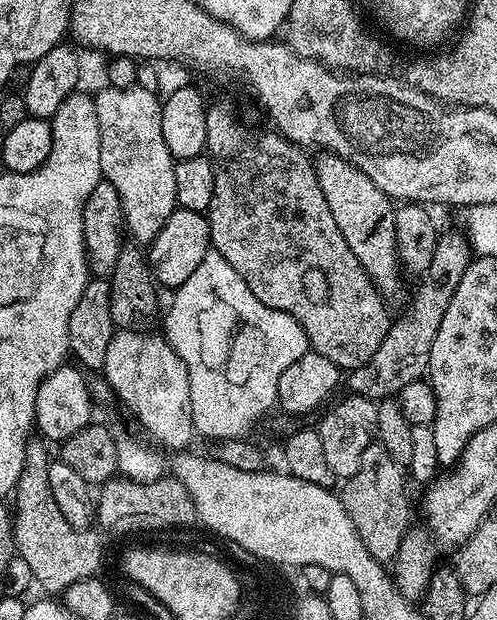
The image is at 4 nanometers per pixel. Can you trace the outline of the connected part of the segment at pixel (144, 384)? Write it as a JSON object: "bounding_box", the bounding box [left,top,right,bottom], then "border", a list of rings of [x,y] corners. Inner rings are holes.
{"bounding_box":[100,327,196,450],"border":[[[137,327],[115,331],[108,344],[108,355],[100,369],[109,391],[132,415],[138,424],[154,440],[166,448],[186,450],[190,439],[196,436],[192,422],[192,394],[188,382],[188,366],[176,354],[176,350],[161,335],[138,332]]]}

